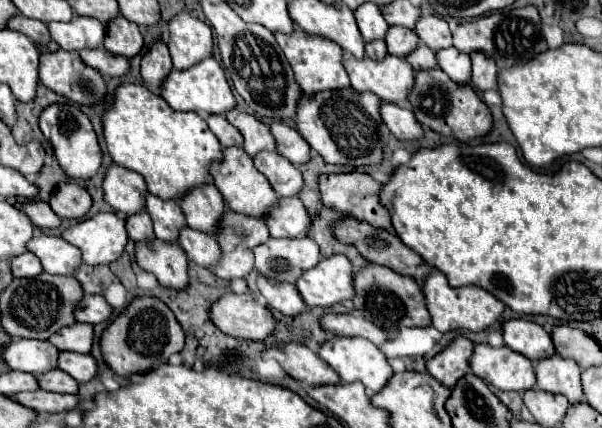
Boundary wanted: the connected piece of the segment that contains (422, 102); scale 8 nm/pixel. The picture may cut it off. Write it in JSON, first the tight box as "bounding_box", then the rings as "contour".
{"bounding_box":[409,67,493,143],"contour":[[[439,67],[415,71],[415,85],[409,91],[409,103],[421,125],[427,125],[437,133],[463,143],[487,135],[493,125],[489,107],[475,95],[475,91],[469,85],[457,85]]]}

